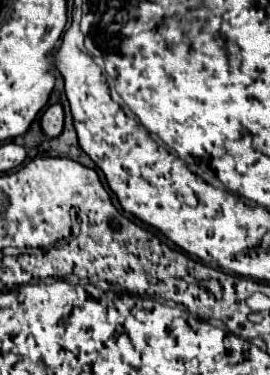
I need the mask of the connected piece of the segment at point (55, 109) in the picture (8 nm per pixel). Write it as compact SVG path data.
M53 104L45 110L45 114L41 116L41 130L47 138L55 138L61 134L61 130L63 130L63 108L61 108L61 104Z

